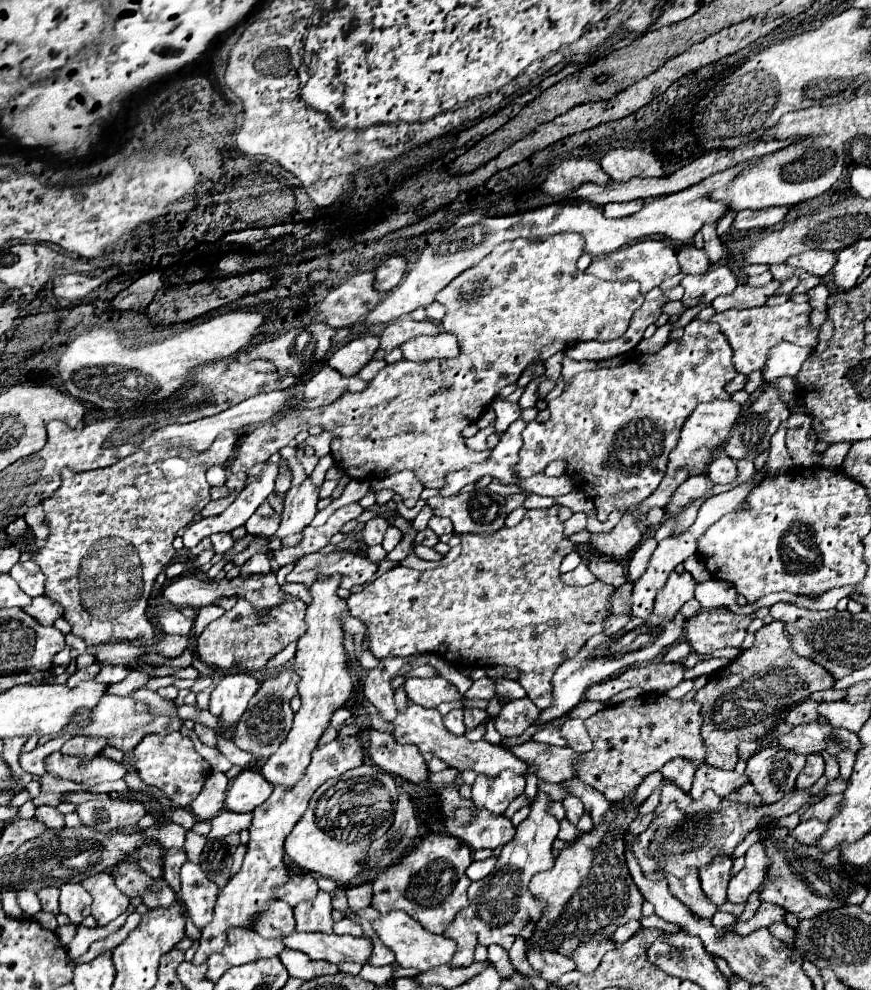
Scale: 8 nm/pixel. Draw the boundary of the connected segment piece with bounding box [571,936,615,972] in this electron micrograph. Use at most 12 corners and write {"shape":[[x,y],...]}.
{"shape":[[609,936],[583,942],[571,954],[581,972],[593,972],[615,948]]}

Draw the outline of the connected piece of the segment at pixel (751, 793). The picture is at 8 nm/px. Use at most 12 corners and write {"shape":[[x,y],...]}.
{"shape":[[747,782],[727,796],[733,802],[753,802],[761,806],[761,796]]}

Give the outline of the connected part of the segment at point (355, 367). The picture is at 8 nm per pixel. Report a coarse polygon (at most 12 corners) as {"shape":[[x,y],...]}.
{"shape":[[361,334],[329,356],[327,366],[355,376],[379,348],[379,336]]}

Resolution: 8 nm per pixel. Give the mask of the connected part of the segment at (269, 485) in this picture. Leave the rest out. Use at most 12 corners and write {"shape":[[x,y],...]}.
{"shape":[[267,462],[219,516],[203,518],[185,532],[185,548],[217,532],[233,532],[273,492],[279,468]]}

